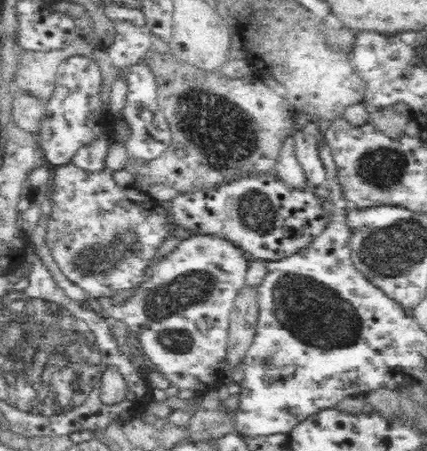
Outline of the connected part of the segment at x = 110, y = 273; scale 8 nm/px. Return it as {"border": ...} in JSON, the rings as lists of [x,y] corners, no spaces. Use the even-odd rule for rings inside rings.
{"border":[[[71,162],[51,168],[52,180],[48,185],[47,196],[51,202],[51,212],[46,219],[47,232],[45,242],[54,261],[64,275],[64,285],[85,286],[91,295],[98,291],[119,295],[120,290],[138,290],[147,283],[148,267],[154,265],[158,251],[174,235],[170,212],[166,205],[154,201],[144,191],[144,185],[138,187],[120,187],[114,181],[113,170],[88,171]]]}

